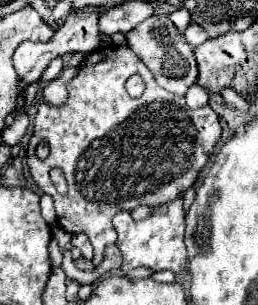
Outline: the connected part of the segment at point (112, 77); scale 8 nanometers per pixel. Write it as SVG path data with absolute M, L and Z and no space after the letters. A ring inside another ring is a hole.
M109 44L87 54L77 76L69 80L67 92L69 92L67 102L61 106L51 106L49 102L39 100L39 108L33 124L33 136L27 148L27 164L31 168L31 176L37 182L37 186L55 200L59 226L69 234L79 234L79 232L87 234L95 248L93 264L99 266L103 262L105 246L117 242L117 232L111 224L115 212L133 210L143 204L159 206L181 196L189 186L193 186L199 170L207 164L209 154L213 152L215 144L221 138L221 124L219 124L219 116L211 106L191 110L185 104L183 96L175 96L163 90L153 80L153 74L149 72L149 68L145 68L141 58L133 56L133 52L129 52L127 46L119 48L115 44ZM133 74L143 76L147 84L147 90L141 98L131 98L123 86L127 78ZM39 140L47 140L51 148L51 154L45 160L39 160L35 156L35 148ZM53 168L63 170L69 186L67 194L55 192L55 186L49 178L49 170Z

